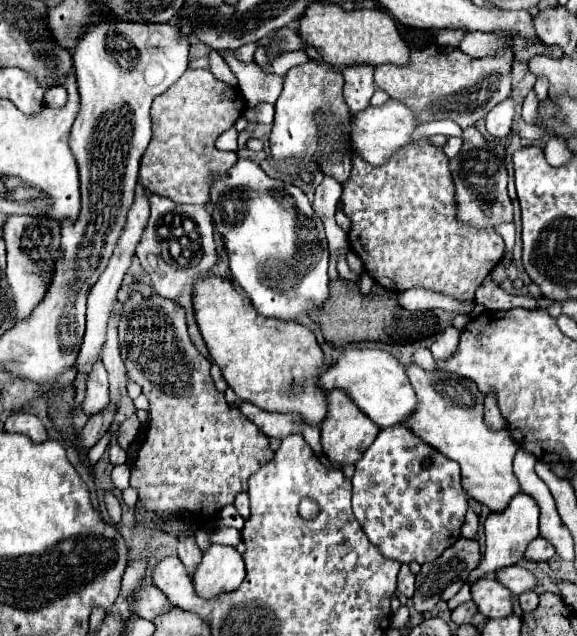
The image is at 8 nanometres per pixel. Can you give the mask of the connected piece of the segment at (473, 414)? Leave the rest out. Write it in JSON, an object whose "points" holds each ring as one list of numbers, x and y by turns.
{"points":[[409,365,407,375,419,397,419,407,411,419,407,419,407,427,445,457,457,461,467,493,493,513,501,513,509,501,521,493,521,485,513,475,513,453,517,453,517,443,509,435,509,429,493,431,487,427,483,419,485,395,471,379,441,369,429,373,417,365]]}

